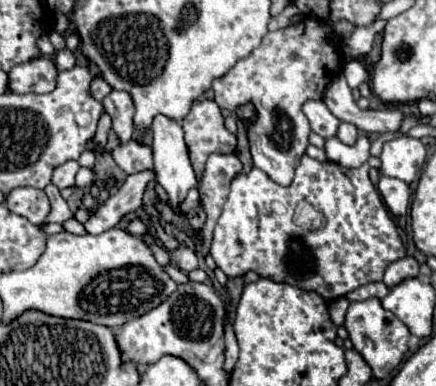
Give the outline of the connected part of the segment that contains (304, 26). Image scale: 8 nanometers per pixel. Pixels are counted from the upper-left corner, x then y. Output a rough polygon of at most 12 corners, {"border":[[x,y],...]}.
{"border":[[316,17],[268,33],[212,83],[254,105],[254,167],[280,185],[310,143],[302,111],[340,73]]}

